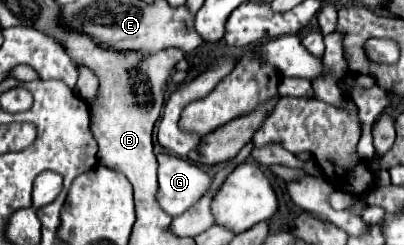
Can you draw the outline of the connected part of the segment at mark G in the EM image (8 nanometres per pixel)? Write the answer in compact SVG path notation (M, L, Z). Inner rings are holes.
M158 155L158 201L172 217L190 209L204 191L208 191L212 177L186 159L172 155Z

